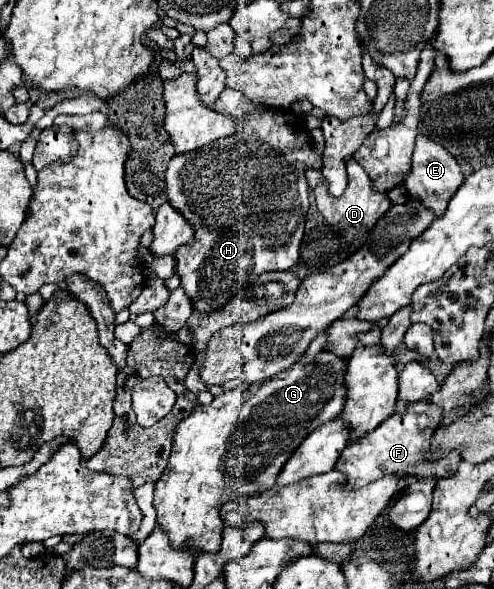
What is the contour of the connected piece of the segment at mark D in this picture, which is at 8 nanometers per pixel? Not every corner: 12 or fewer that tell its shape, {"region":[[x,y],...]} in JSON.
{"region":[[346,161],[348,187],[314,189],[318,211],[346,239],[366,235],[392,207],[368,173]]}

